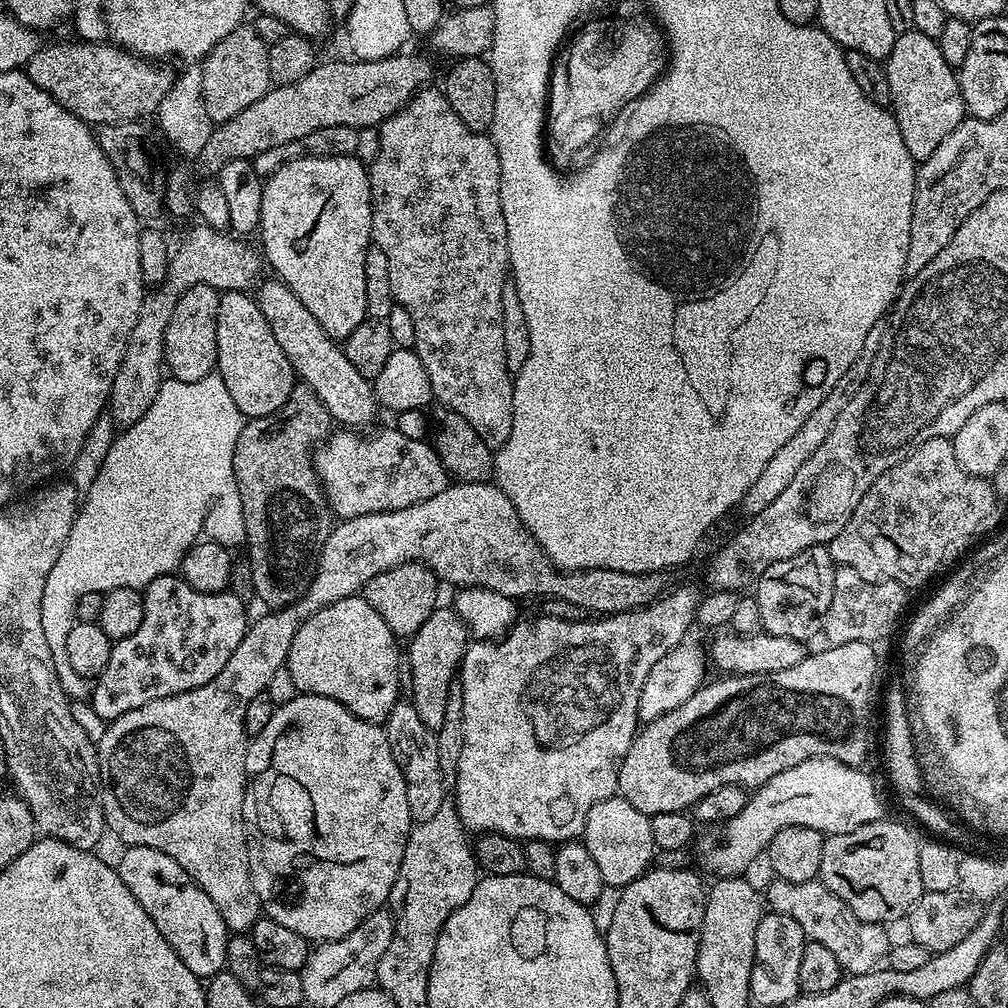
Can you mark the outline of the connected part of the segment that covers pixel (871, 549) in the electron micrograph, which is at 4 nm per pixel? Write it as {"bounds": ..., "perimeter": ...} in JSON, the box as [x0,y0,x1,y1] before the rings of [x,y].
{"bounds":[826,437,1001,590],"perimeter":[[[949,437],[930,438],[907,453],[902,462],[890,466],[890,470],[886,470],[886,474],[882,474],[882,478],[878,478],[866,494],[862,494],[862,502],[858,502],[854,514],[850,514],[846,526],[838,530],[826,547],[832,555],[833,565],[854,570],[870,582],[893,580],[909,590],[915,590],[939,570],[944,559],[963,557],[973,545],[995,533],[1001,527],[1000,505],[991,479],[975,476],[958,466]]]}

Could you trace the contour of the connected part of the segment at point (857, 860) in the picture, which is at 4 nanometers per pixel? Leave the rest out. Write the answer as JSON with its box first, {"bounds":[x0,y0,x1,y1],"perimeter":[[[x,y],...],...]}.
{"bounds":[819,818,923,926],"perimeter":[[[885,818],[875,820],[866,826],[858,826],[858,830],[850,830],[846,834],[838,834],[825,839],[822,850],[822,866],[819,881],[826,885],[858,918],[866,922],[874,922],[892,926],[895,920],[903,921],[908,912],[923,896],[921,871],[918,870],[918,856],[921,841],[904,824]]]}

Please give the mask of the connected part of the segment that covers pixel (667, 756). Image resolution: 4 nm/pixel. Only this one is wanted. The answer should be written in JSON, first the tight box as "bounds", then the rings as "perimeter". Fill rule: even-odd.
{"bounds":[616,642,882,818],"perimeter":[[[846,642],[845,644],[834,644],[825,647],[825,652],[816,652],[805,655],[798,666],[790,666],[790,670],[782,670],[774,674],[750,674],[749,676],[725,675],[724,680],[716,680],[705,683],[682,706],[662,714],[656,720],[649,720],[637,731],[636,737],[632,739],[630,750],[626,758],[620,764],[620,773],[616,787],[619,795],[630,806],[642,810],[651,818],[663,812],[681,812],[691,809],[710,790],[718,790],[723,784],[737,784],[745,790],[761,788],[774,774],[782,774],[782,770],[790,770],[790,766],[798,766],[798,762],[806,762],[806,758],[834,758],[843,764],[849,764],[852,768],[867,765],[868,755],[878,744],[878,705],[882,700],[882,682],[880,684],[880,660],[876,657],[877,649],[866,642]]]}

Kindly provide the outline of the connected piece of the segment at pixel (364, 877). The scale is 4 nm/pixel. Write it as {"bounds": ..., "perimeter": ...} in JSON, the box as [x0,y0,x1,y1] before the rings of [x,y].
{"bounds":[244,694,414,942],"perimeter":[[[297,694],[290,702],[279,705],[270,722],[266,722],[266,726],[262,726],[262,730],[251,737],[246,754],[246,770],[248,785],[244,791],[244,827],[254,849],[254,855],[250,860],[252,882],[261,889],[284,879],[297,880],[300,883],[300,897],[297,900],[292,900],[289,904],[284,900],[276,900],[273,904],[263,905],[262,912],[267,919],[294,930],[294,934],[302,934],[306,941],[321,942],[346,937],[367,916],[381,911],[389,903],[414,821],[410,814],[410,802],[406,802],[406,778],[394,758],[388,733],[381,725],[358,718],[350,710],[346,710],[342,702],[334,702],[334,698]]]}

